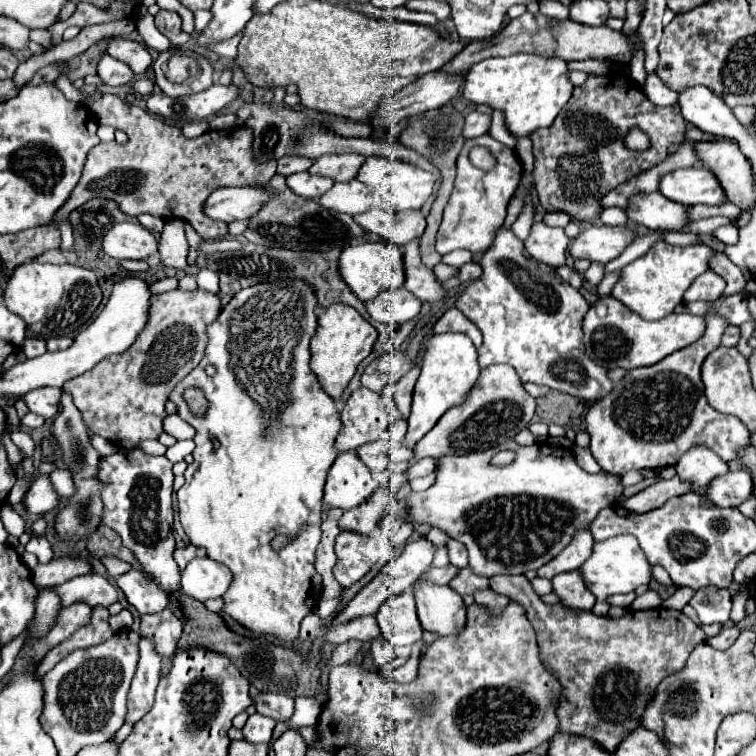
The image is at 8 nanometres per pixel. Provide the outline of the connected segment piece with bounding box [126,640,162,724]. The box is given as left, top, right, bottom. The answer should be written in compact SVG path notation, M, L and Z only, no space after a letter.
M140 640L140 662L128 692L126 722L136 724L152 708L156 686L160 680L160 662L162 658L154 652L152 644L148 640Z

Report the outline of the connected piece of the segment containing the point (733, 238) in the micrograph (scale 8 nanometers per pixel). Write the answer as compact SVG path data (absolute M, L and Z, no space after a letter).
M730 224L730 226L720 226L720 228L714 232L714 236L716 236L720 242L724 242L726 246L728 246L728 244L736 244L736 242L738 242L738 228L736 228L734 224Z

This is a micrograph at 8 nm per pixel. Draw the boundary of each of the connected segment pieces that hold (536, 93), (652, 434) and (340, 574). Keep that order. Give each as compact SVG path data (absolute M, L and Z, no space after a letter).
M530 54L486 58L468 70L462 96L474 104L486 104L492 110L500 110L504 114L506 128L514 138L530 138L536 130L548 128L570 100L574 86L566 78L566 72L566 62L558 58Z
M716 310L706 312L704 320L706 320L704 336L700 340L696 340L694 344L690 344L690 348L682 348L682 352L674 352L672 356L666 356L666 360L660 360L658 364L654 364L650 368L630 370L614 386L614 392L610 392L610 396L604 396L602 400L596 400L590 406L590 410L584 418L584 426L586 426L586 432L590 434L590 452L596 458L596 462L602 466L602 470L616 474L616 476L622 476L628 470L638 470L638 468L666 468L672 462L676 464L678 458L690 446L696 446L696 444L708 446L722 460L728 462L728 460L736 460L738 450L742 446L750 444L750 430L740 420L736 420L734 416L726 416L726 414L716 412L706 402L704 384L700 380L700 366L702 366L702 360L708 356L708 352L720 346L722 332L730 324Z
M340 532L334 550L338 556L334 576L342 588L356 584L378 562L378 548L372 536Z

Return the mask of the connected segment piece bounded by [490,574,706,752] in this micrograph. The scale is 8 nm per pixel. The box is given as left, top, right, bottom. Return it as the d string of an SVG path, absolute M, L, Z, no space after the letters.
M504 574L492 576L490 588L520 602L528 612L528 620L532 622L538 636L542 660L550 670L556 670L564 688L562 698L566 702L560 702L560 708L556 712L560 718L560 730L596 740L608 752L614 752L618 740L622 740L622 736L626 736L640 724L642 712L650 702L656 686L662 682L662 678L678 672L686 664L686 658L694 650L694 646L706 642L704 632L678 610L668 612L664 608L642 612L630 610L622 618L596 616L592 612L570 612L558 604L556 606L544 604L534 594L526 576L504 576Z

